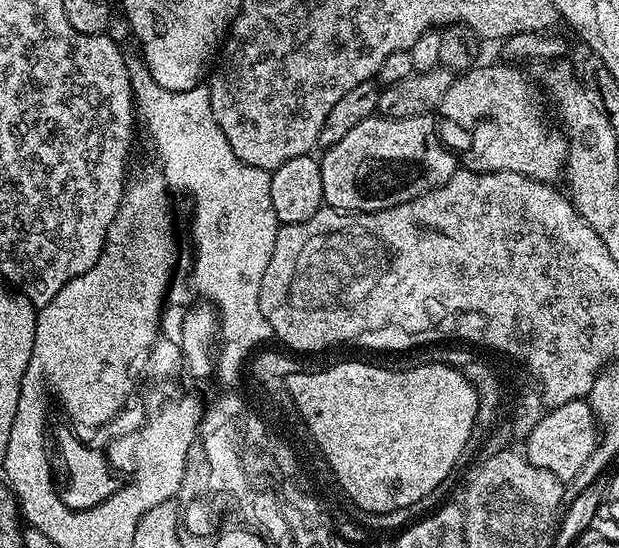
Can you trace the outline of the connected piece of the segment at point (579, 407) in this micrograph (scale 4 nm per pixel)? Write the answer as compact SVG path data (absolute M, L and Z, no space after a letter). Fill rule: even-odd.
M587 401L553 406L537 421L534 430L522 442L522 453L538 468L546 468L558 481L567 484L582 472L582 464L590 460L602 430Z

